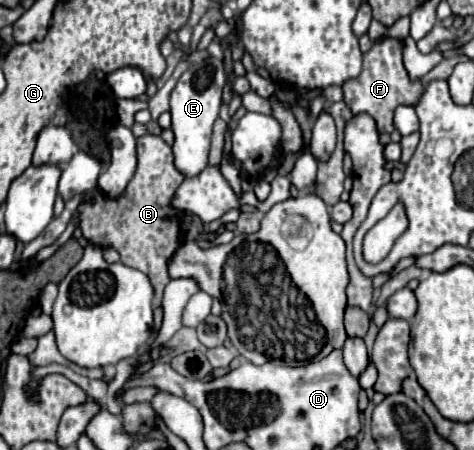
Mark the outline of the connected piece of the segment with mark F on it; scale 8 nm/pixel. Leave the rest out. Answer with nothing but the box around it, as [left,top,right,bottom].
[342,37,424,133]

